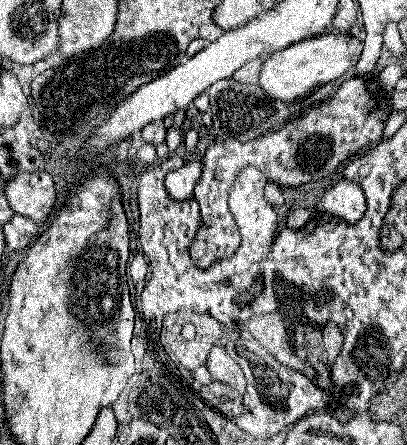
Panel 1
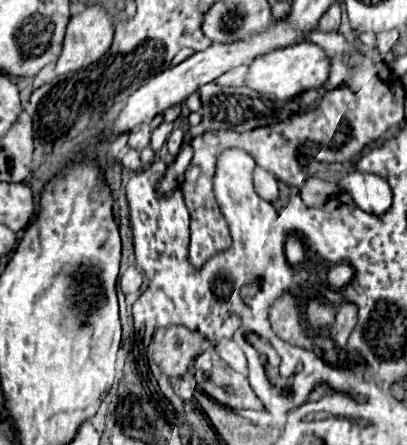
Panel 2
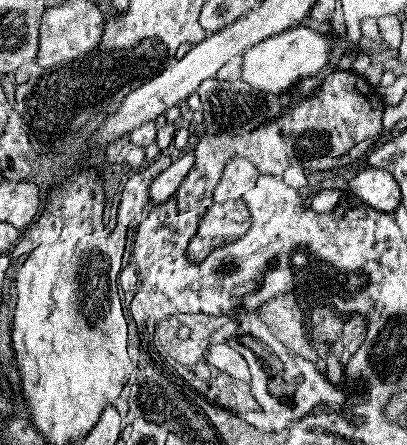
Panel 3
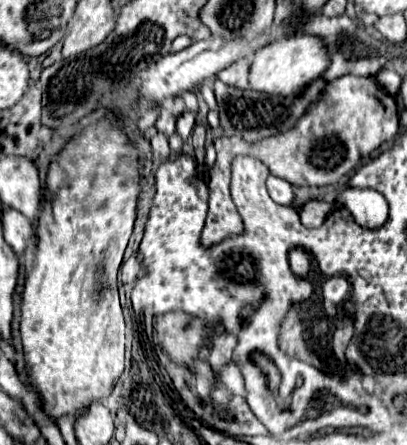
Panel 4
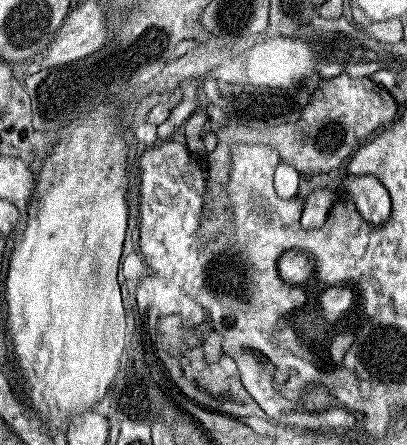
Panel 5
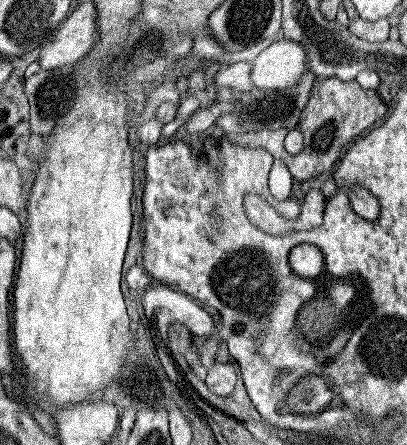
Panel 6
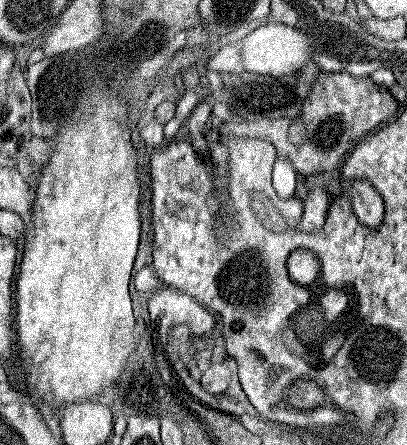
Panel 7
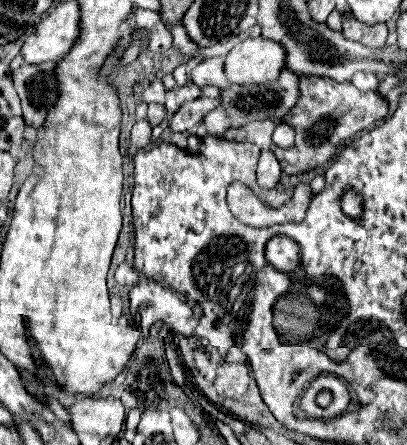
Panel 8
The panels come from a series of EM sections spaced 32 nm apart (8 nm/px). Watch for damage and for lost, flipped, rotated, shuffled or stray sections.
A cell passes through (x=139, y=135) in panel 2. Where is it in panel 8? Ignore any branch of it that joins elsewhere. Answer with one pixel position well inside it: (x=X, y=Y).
(x=156, y=112)

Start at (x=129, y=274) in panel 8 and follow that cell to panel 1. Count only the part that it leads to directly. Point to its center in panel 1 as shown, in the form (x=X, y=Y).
(x=138, y=272)

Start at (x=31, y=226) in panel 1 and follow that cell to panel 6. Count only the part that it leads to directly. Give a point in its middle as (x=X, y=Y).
(x=7, y=223)

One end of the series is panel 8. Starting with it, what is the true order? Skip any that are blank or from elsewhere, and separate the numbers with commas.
8, 6, 7, 5, 4, 2, 3, 1

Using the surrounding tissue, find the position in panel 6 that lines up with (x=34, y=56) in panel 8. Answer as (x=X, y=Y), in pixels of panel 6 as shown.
(x=50, y=62)

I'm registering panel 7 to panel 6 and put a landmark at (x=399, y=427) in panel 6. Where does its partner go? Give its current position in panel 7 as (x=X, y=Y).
(x=391, y=430)

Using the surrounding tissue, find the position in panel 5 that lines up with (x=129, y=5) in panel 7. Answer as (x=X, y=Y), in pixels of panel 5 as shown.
(x=128, y=14)

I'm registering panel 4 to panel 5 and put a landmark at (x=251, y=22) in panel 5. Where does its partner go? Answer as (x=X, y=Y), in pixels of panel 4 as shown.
(x=254, y=23)

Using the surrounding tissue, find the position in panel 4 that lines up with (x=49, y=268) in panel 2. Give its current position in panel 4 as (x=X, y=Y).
(x=69, y=264)

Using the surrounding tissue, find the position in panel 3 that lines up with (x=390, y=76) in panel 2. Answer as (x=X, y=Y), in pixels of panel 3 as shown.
(x=369, y=89)

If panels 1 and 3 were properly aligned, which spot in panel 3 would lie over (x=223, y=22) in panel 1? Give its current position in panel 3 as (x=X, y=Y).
(x=212, y=20)

